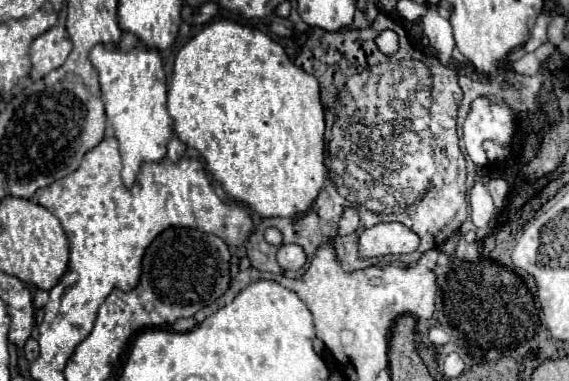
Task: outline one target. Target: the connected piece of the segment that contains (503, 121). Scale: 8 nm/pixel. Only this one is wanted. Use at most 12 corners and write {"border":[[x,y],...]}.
{"border":[[471,102],[463,124],[469,158],[489,162],[485,140],[507,146],[515,116],[505,102]]}

